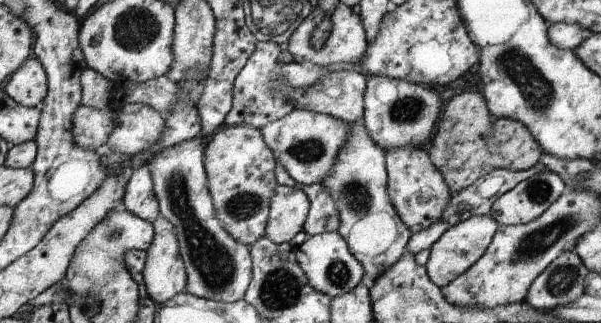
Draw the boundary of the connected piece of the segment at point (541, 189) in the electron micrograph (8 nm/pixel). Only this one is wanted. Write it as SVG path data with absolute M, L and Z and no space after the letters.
M553 171L533 173L493 204L491 217L501 226L521 225L539 219L568 189L566 181Z

